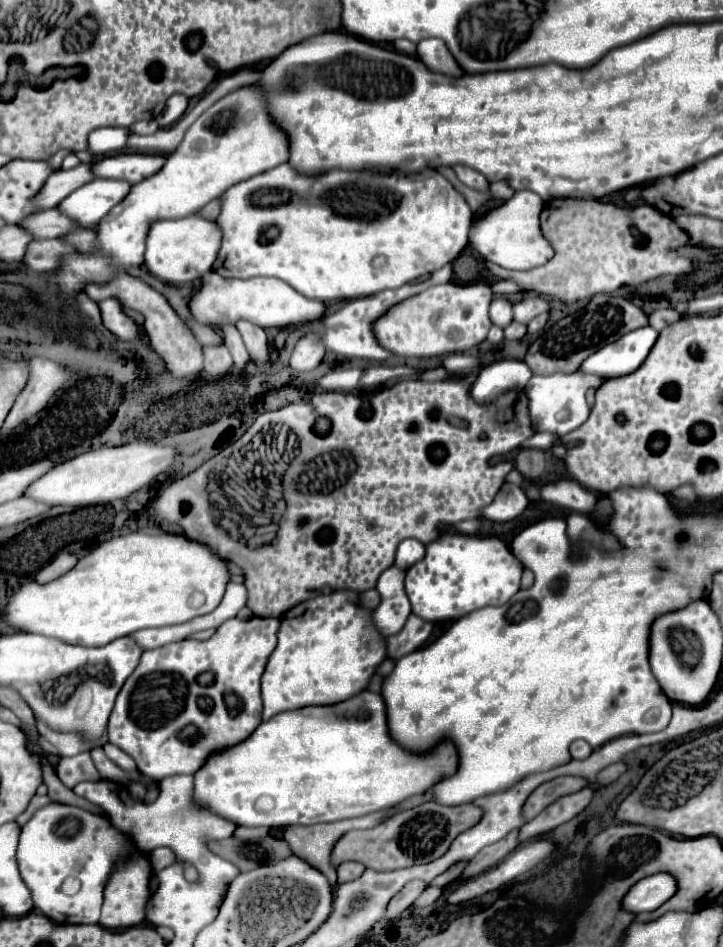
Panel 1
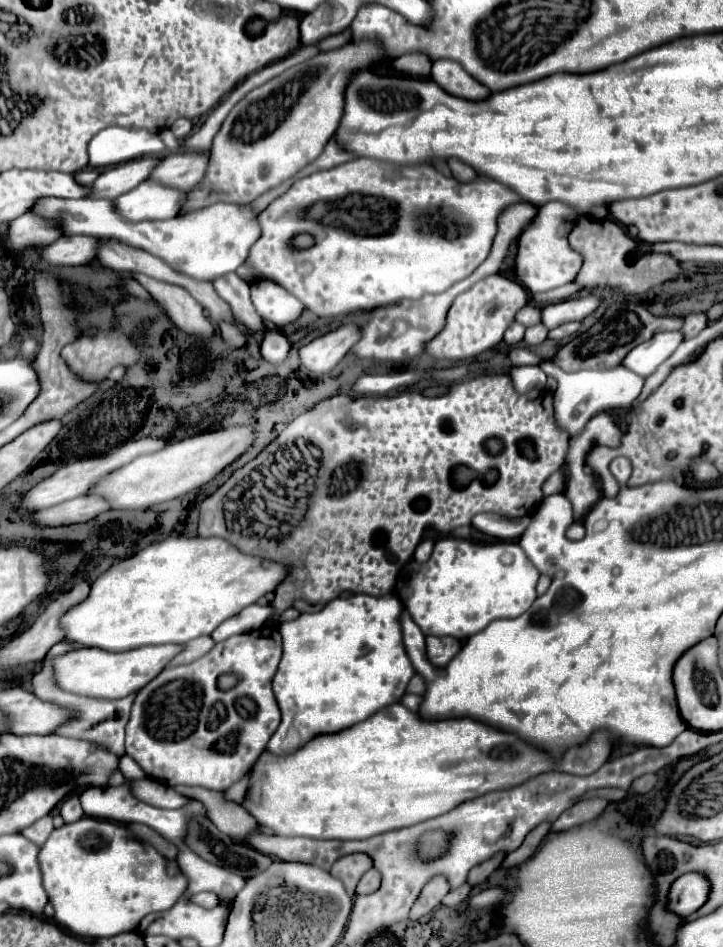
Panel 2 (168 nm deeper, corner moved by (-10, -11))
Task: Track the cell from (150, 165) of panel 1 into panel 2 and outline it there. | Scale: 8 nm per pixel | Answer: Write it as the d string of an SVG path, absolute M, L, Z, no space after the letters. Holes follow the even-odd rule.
M187 151L187 153L165 155L159 167L153 171L151 179L157 179L175 189L189 191L193 189L193 185L199 185L205 179L207 165L209 165L209 153L195 155Z

